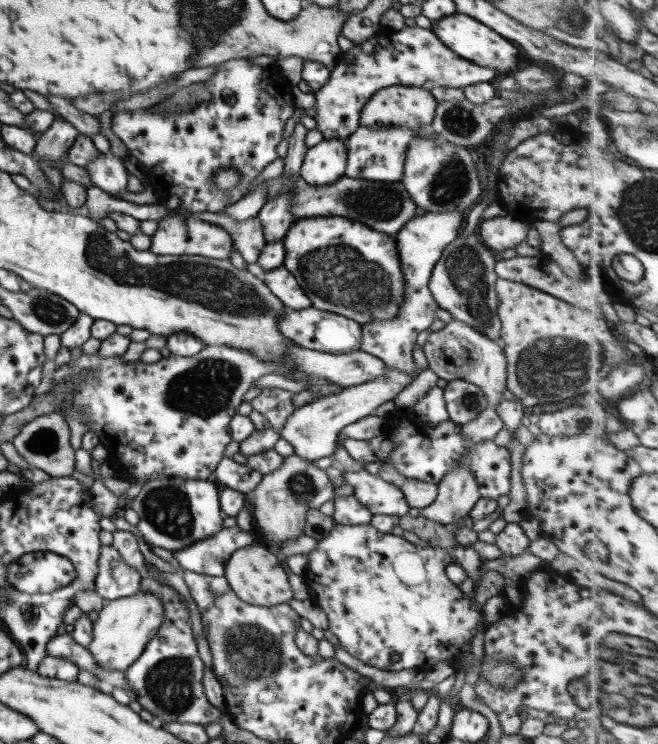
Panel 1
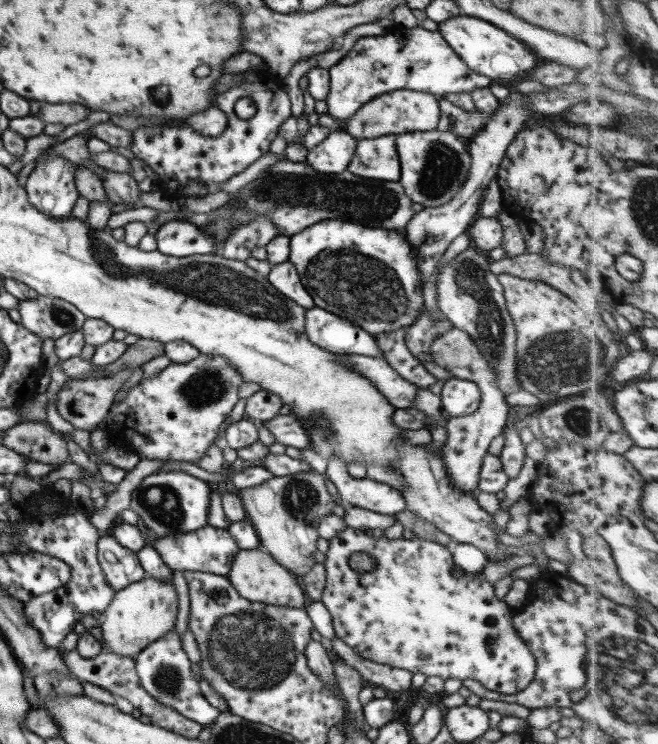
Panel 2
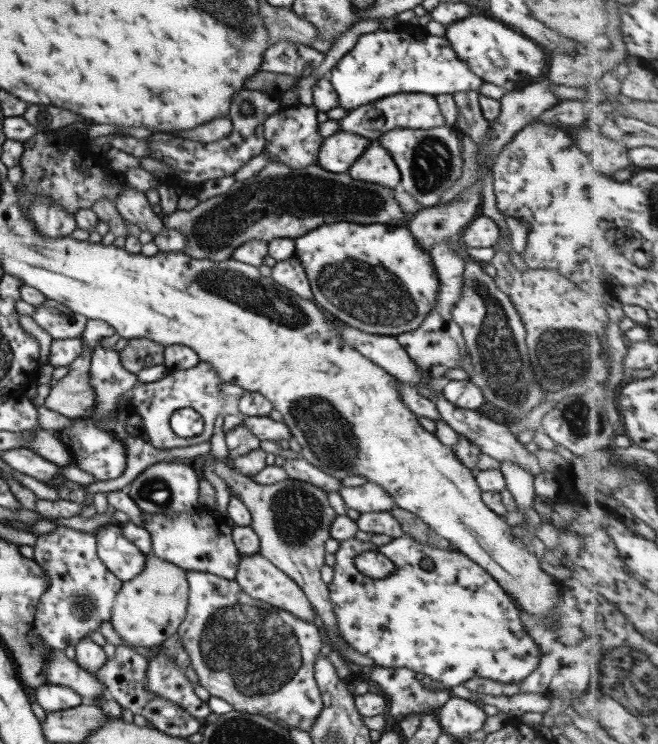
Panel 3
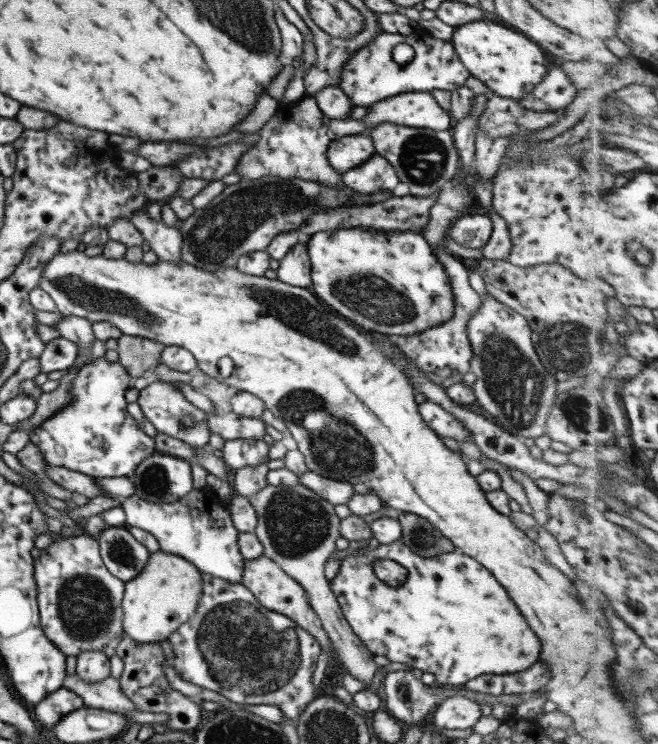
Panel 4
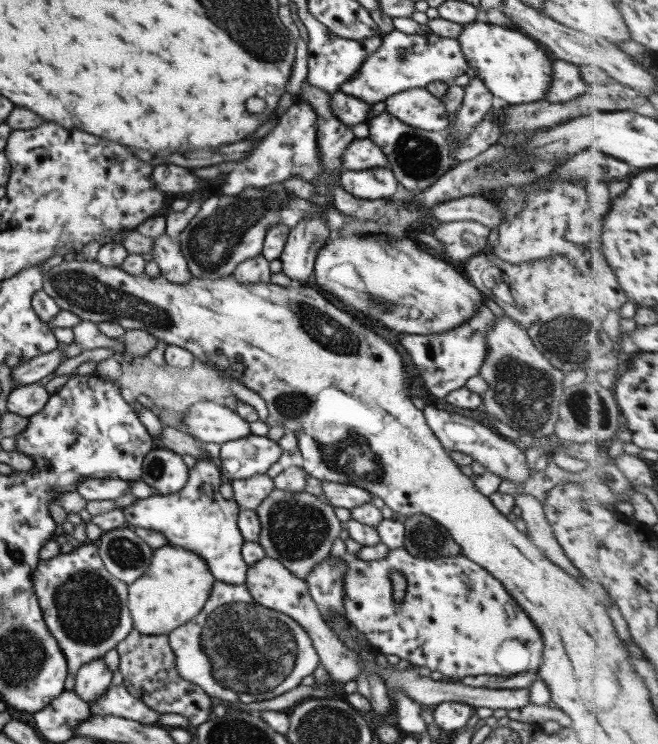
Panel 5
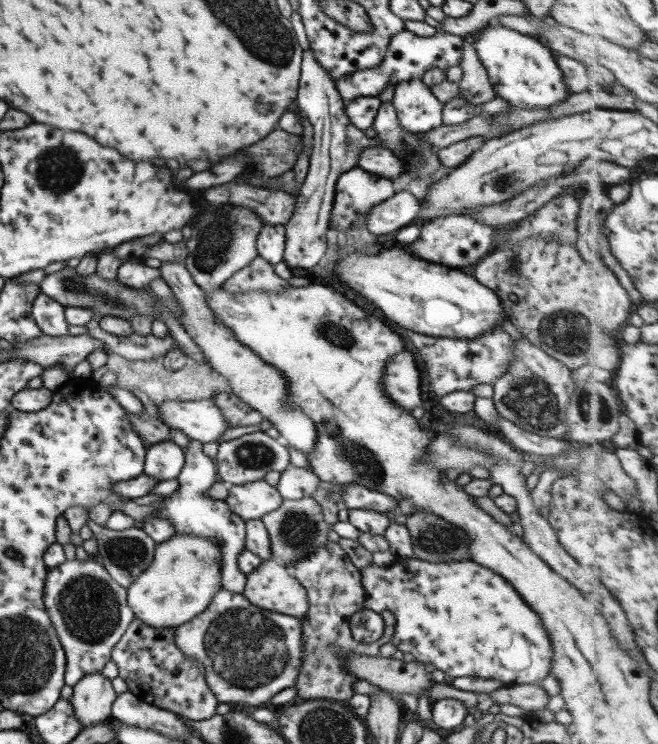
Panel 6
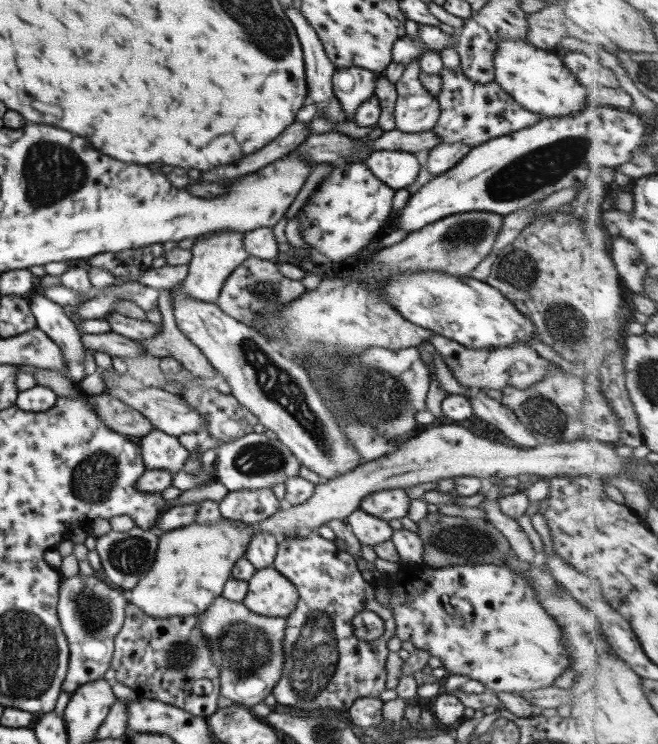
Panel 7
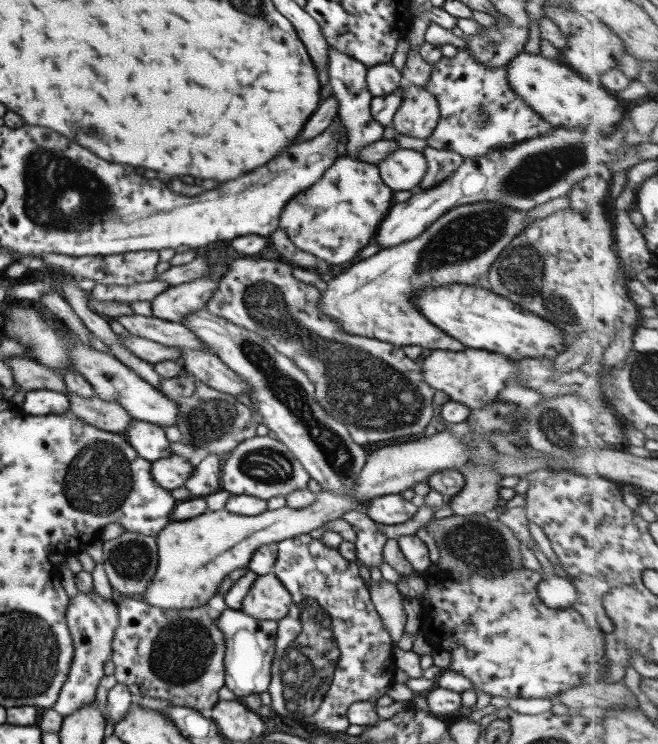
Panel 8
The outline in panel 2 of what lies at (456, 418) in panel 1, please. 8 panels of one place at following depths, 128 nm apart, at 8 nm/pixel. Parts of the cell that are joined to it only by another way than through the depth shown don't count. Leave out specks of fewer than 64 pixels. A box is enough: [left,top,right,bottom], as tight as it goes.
[440,377,481,418]

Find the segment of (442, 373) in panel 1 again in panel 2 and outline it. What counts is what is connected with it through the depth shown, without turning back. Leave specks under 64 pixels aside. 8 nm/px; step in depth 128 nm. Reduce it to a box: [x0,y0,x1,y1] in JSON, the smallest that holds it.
[431,327,510,495]

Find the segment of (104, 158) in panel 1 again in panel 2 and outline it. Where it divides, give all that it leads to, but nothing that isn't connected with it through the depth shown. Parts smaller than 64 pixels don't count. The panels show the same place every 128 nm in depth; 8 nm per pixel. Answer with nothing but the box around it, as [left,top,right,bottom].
[102,171,141,208]

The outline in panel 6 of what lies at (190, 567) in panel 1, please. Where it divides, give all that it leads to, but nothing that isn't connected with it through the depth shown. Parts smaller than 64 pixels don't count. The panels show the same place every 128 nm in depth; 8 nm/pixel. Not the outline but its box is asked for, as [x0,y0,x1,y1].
[143,439,247,594]

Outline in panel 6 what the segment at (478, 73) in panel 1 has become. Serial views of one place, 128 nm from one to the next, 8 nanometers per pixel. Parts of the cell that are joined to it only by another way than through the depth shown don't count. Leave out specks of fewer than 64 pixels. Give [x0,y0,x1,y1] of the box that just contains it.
[335,30,464,101]

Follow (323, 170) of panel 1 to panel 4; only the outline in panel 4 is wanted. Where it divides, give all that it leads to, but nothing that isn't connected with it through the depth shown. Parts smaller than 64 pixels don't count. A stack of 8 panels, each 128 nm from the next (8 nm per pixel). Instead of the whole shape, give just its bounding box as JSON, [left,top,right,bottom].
[326,134,376,174]

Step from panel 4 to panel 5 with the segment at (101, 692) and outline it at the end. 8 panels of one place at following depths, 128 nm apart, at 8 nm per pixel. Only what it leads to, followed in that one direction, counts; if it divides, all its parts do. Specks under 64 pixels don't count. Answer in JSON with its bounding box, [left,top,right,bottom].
[90,684,161,725]

